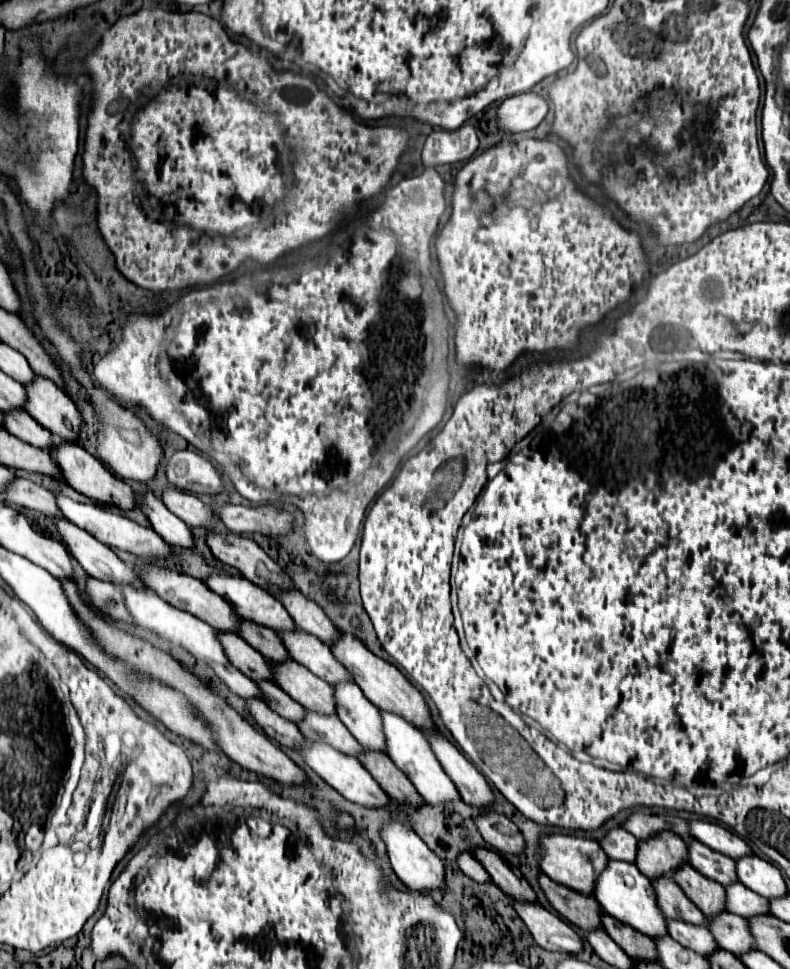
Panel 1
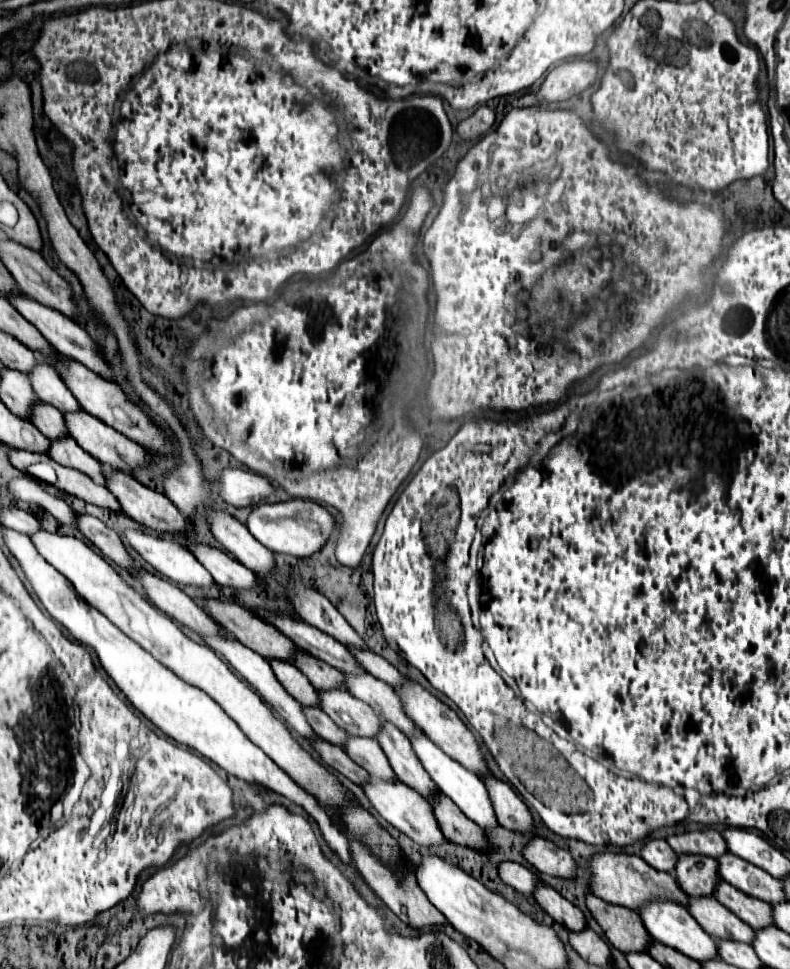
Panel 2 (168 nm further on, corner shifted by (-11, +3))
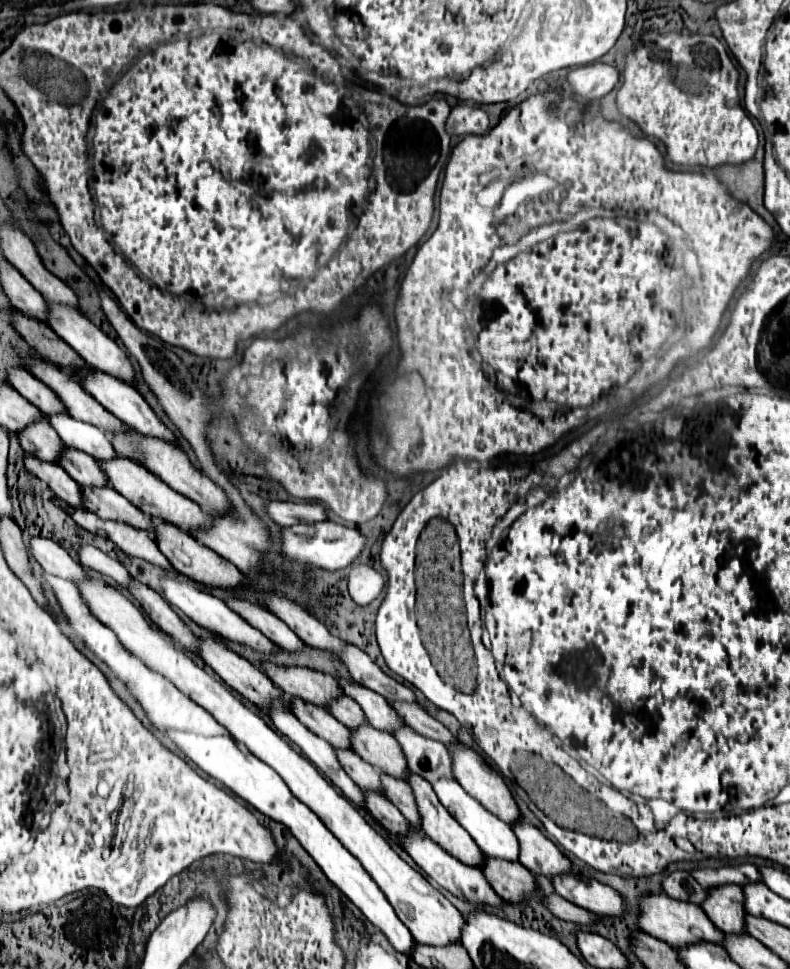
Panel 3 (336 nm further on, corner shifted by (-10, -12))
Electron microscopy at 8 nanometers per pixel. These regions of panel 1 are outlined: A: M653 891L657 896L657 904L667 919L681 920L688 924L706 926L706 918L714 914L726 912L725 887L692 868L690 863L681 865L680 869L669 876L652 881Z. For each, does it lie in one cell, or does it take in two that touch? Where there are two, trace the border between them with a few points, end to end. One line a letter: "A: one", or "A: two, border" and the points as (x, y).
A: two, border (671, 876), (683, 890), (684, 894), (706, 917)

